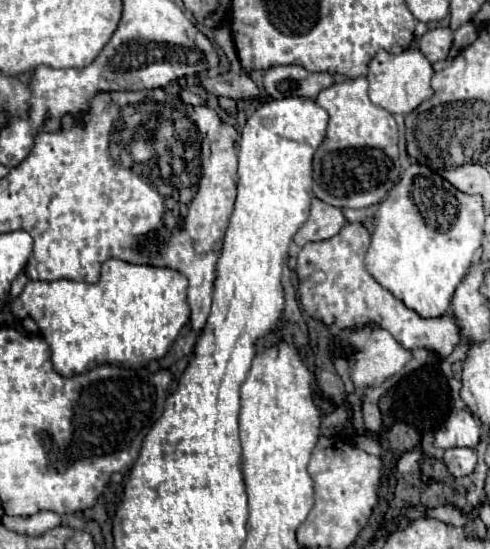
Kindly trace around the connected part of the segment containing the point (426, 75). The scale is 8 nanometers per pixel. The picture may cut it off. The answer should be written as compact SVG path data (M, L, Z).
M379 50L377 56L369 62L369 98L377 106L383 106L391 114L411 114L423 100L431 98L435 94L431 86L433 78L433 66L427 62L427 58L419 50L405 50L401 54L389 54L385 50Z

